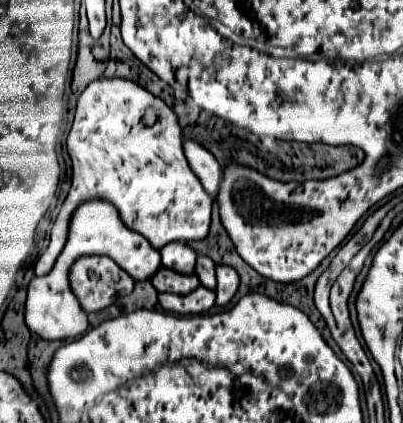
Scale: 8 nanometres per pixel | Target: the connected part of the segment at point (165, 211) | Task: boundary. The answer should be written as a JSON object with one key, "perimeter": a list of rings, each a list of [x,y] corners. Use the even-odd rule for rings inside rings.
{"perimeter":[[[98,78],[88,84],[82,92],[76,108],[76,118],[66,138],[66,150],[72,160],[72,186],[68,198],[52,226],[52,238],[48,250],[36,262],[36,276],[46,276],[68,240],[68,228],[72,214],[88,200],[104,200],[116,206],[122,222],[142,234],[156,250],[164,248],[170,242],[190,242],[202,240],[210,230],[210,214],[212,214],[212,196],[202,188],[200,180],[190,170],[184,154],[182,154],[182,136],[176,116],[170,108],[156,96],[152,96],[144,86],[138,86],[126,78]],[[154,106],[158,108],[158,122],[154,126],[144,124],[146,110]]]}

